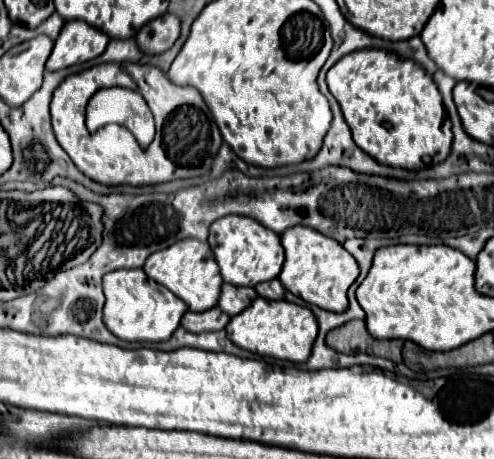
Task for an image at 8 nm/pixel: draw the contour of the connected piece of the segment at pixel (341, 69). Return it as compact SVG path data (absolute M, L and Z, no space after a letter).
M358 50L350 56L344 56L328 70L326 76L330 94L338 100L344 120L352 130L352 138L360 150L368 152L376 162L404 168L404 170L422 170L436 166L450 154L452 148L452 124L446 116L442 96L432 80L432 76L410 58L400 58L398 54L386 50Z

